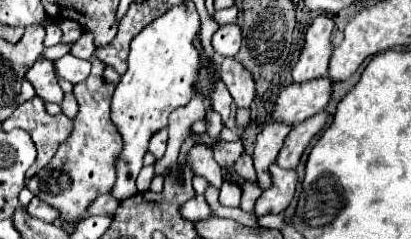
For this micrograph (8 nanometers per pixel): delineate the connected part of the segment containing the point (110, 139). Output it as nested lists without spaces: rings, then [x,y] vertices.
[[[85,32],[75,42],[71,53],[92,64],[91,74],[87,80],[75,86],[75,98],[79,102],[79,114],[75,116],[75,128],[67,136],[65,142],[57,148],[55,156],[51,158],[49,166],[39,170],[29,182],[27,188],[49,206],[57,208],[61,220],[73,222],[83,216],[85,208],[101,194],[107,194],[113,188],[115,172],[113,172],[113,158],[121,152],[121,138],[109,118],[109,104],[111,104],[111,84],[103,82],[102,75],[105,64],[94,56],[96,46],[93,34]]]

